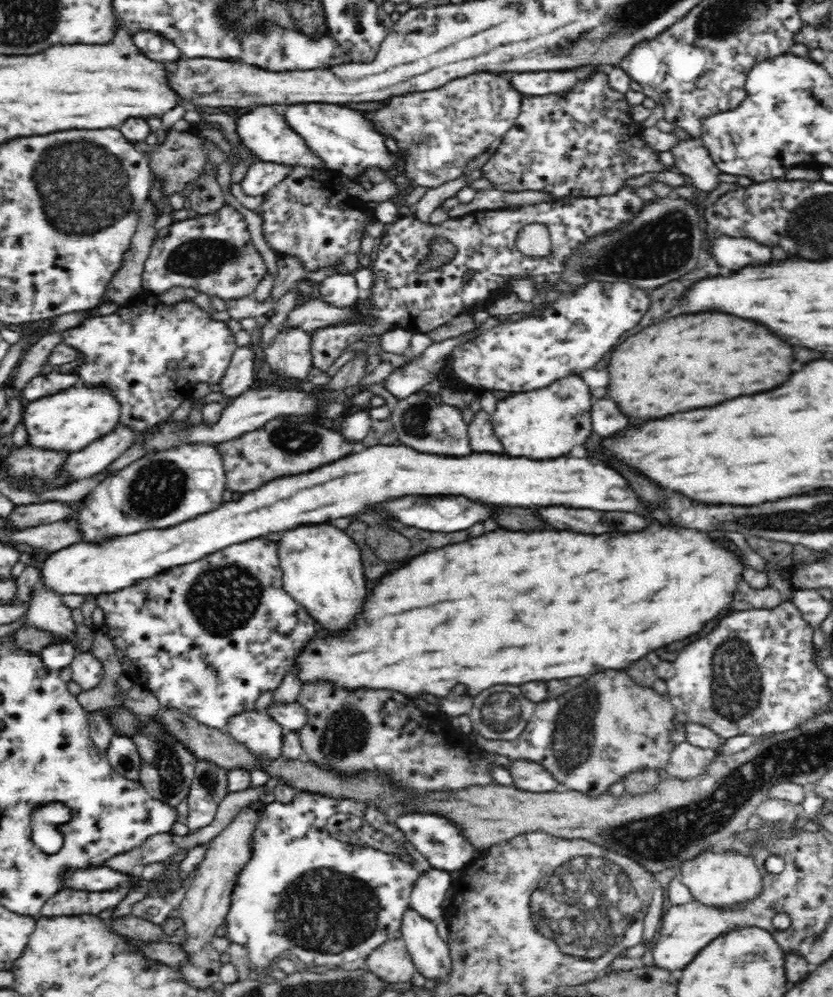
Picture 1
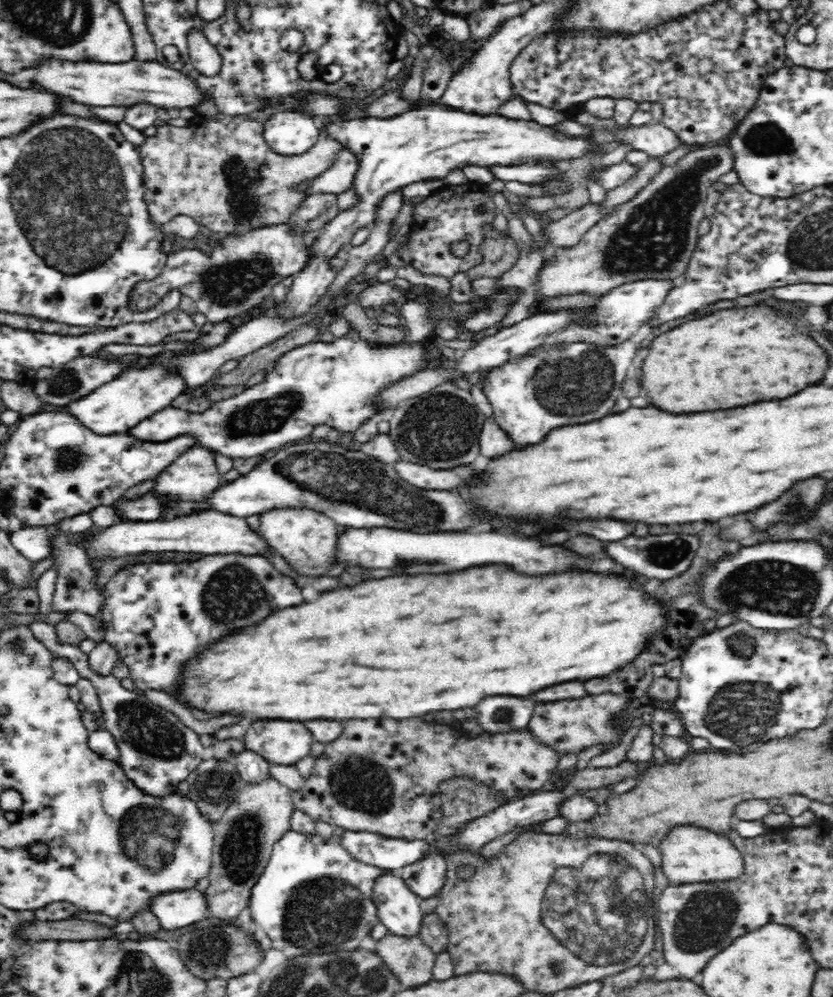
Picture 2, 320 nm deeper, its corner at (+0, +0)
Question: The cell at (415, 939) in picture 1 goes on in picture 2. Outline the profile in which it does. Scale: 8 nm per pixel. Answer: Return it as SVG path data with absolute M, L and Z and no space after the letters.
M393 873L381 876L374 888L380 922L396 936L414 938L422 930L424 914L420 910L421 899Z

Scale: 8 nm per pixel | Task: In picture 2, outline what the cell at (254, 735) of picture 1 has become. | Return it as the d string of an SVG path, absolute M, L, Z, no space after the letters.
M258 720L244 734L245 750L259 754L270 764L295 765L310 754L313 742L306 727L294 720Z

